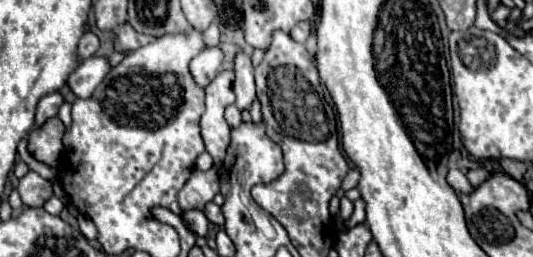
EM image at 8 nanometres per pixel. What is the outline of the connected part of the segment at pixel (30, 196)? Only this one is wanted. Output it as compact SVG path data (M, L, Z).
M29 171L25 177L19 179L17 191L27 207L41 207L53 195L51 183L35 171Z

